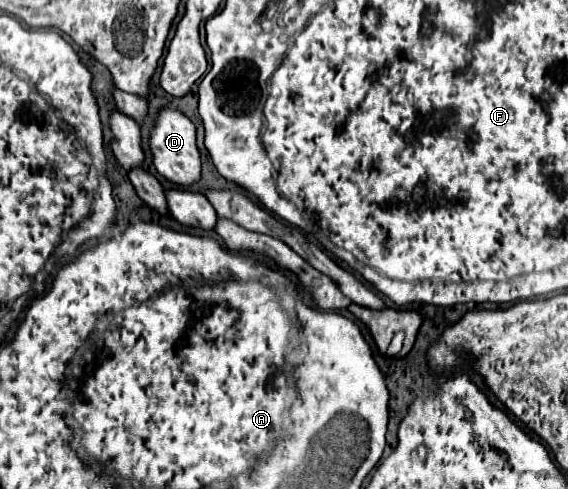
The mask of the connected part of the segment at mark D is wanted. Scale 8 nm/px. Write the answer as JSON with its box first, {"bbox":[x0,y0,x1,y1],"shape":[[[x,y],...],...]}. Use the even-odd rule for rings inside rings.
{"bbox":[148,107,200,185],"shape":[[[162,107],[158,111],[154,129],[148,139],[148,147],[154,159],[154,167],[168,181],[178,185],[192,185],[200,179],[200,153],[196,147],[196,127],[182,111],[174,107]]]}

